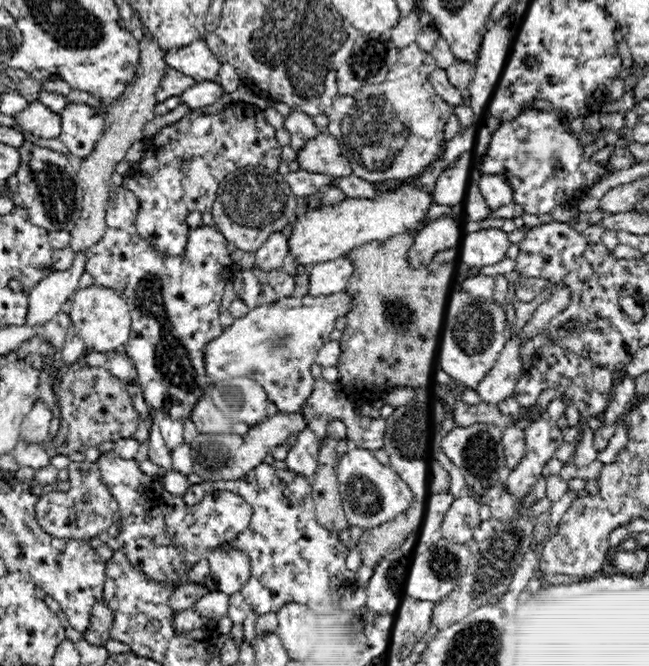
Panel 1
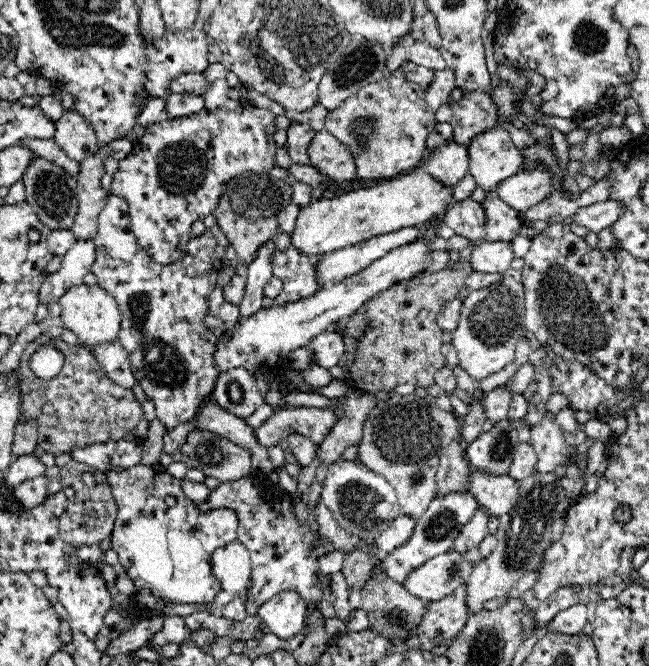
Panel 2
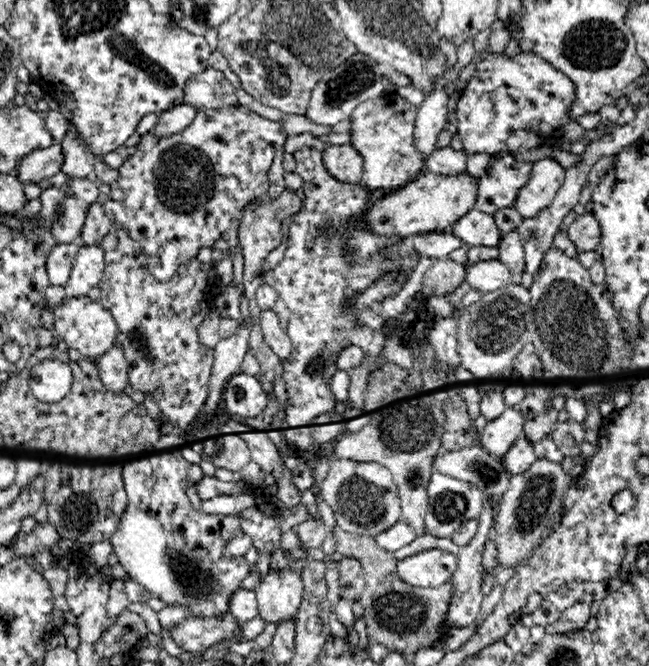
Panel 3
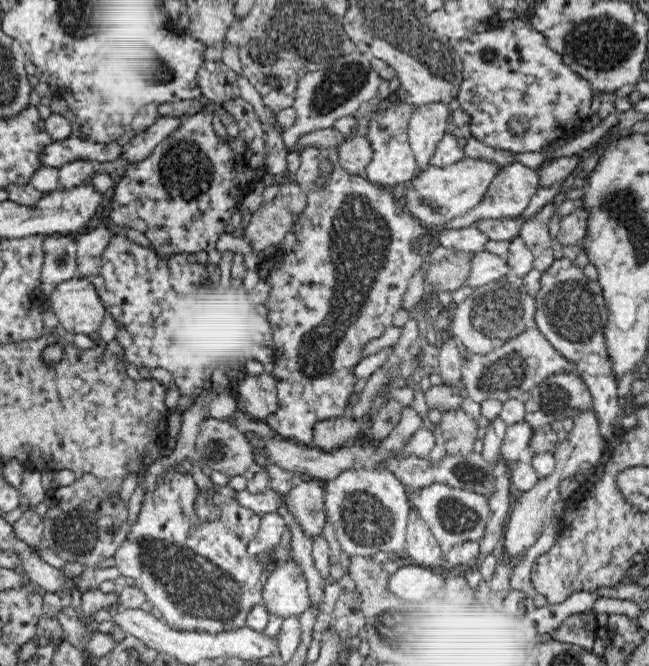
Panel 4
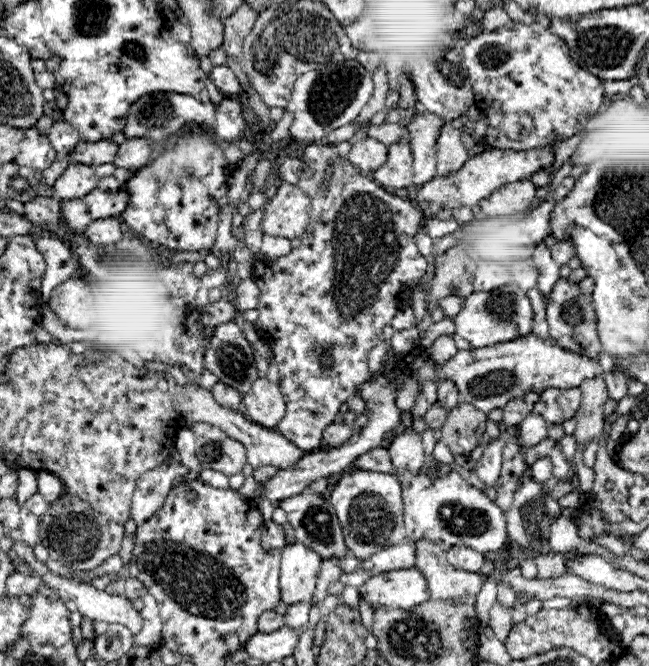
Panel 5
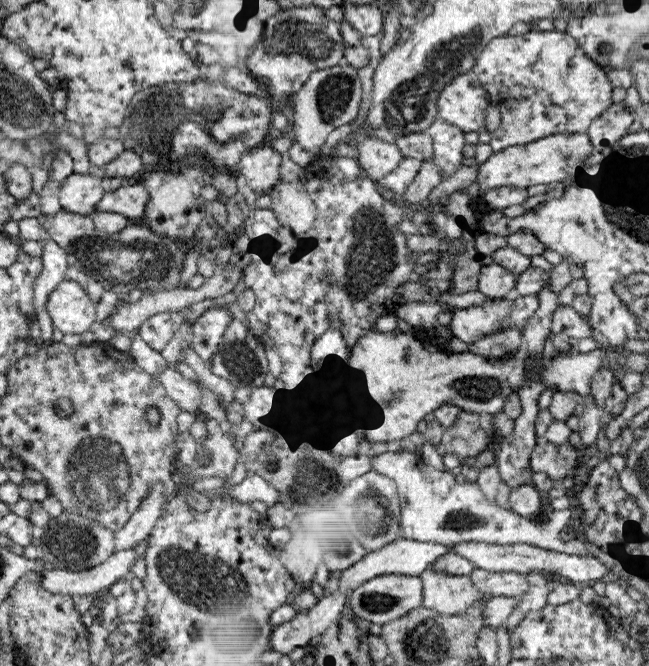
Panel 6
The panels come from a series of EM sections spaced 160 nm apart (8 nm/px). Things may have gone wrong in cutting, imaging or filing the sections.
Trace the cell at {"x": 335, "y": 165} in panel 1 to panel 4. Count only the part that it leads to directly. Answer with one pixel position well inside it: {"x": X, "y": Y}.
{"x": 354, "y": 155}

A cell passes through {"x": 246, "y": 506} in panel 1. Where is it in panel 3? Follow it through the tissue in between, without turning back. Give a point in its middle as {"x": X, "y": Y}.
{"x": 163, "y": 541}

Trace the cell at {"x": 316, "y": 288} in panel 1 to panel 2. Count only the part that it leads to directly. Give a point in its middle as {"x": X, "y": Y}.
{"x": 334, "y": 267}

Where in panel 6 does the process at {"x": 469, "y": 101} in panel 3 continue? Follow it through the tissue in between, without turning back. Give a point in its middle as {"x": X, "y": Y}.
{"x": 543, "y": 84}

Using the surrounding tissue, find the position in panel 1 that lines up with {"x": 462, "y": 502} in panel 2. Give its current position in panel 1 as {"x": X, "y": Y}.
{"x": 449, "y": 499}

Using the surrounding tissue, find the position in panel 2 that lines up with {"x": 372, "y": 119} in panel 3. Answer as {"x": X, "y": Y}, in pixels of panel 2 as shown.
{"x": 372, "y": 112}

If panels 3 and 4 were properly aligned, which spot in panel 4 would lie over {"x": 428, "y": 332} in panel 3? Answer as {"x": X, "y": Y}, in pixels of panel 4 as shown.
{"x": 427, "y": 322}

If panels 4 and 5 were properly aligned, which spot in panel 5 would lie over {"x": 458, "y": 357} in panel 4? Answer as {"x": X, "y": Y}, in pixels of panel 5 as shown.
{"x": 458, "y": 357}

